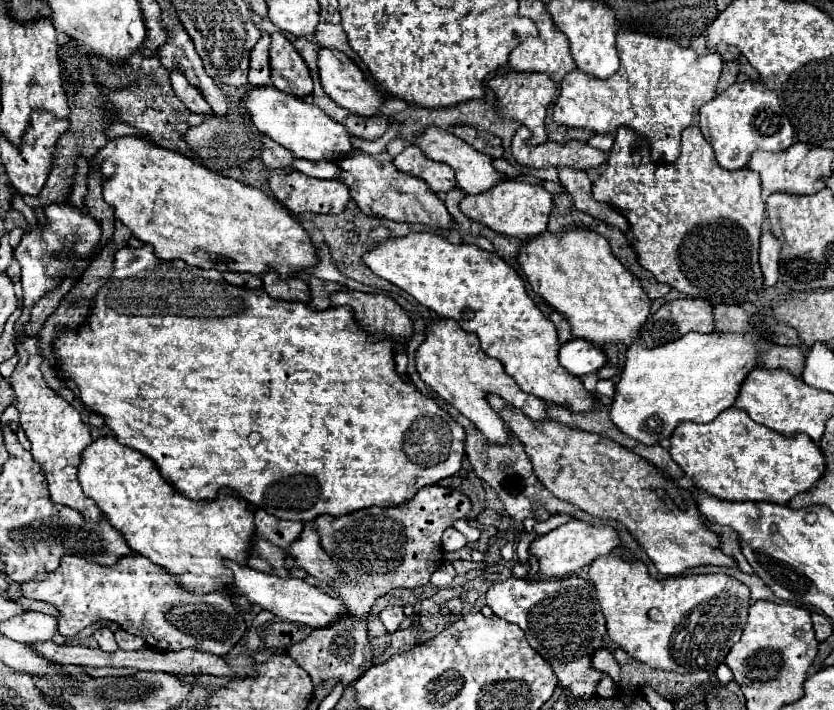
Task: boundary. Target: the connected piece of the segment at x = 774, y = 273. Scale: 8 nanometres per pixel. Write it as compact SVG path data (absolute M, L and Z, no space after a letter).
M764 232L760 240L760 270L764 276L764 288L770 288L778 282L778 240L774 240L772 232Z

